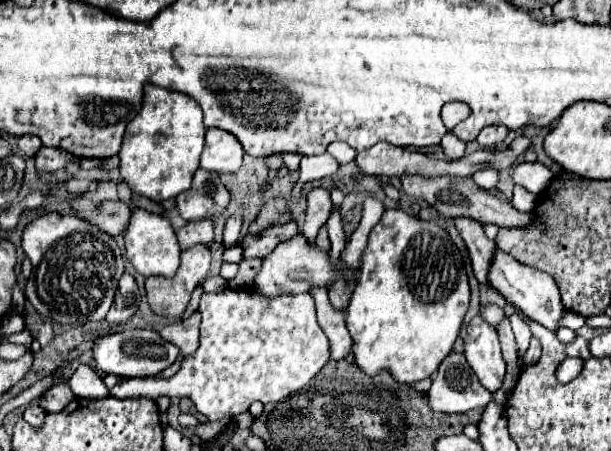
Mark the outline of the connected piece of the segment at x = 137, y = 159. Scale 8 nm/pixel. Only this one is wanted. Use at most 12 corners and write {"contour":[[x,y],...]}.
{"contour":[[148,84],[118,154],[122,180],[154,202],[190,188],[202,110]]}

